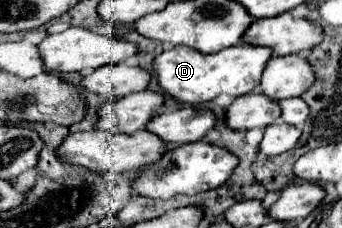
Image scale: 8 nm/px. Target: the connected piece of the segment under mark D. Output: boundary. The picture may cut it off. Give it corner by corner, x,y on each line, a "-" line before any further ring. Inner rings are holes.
240,43
214,55
200,55
200,51
194,51
192,47
172,47
154,59
154,67
158,73
160,87
166,93
174,95
184,103
198,105
212,101
222,93
236,97
252,93
260,85
262,71
266,69
270,57
272,57
270,47
258,47
250,43

